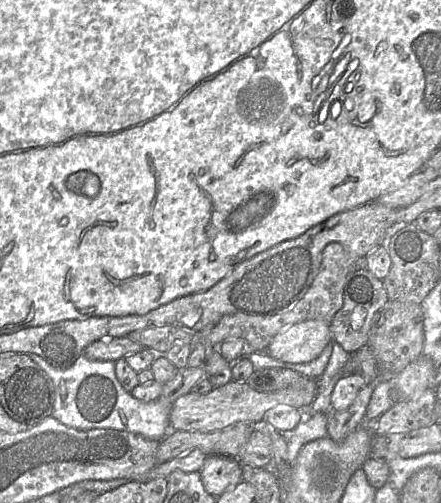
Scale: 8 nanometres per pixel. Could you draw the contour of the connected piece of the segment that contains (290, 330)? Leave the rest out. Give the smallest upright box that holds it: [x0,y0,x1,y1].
[267,320,330,363]

